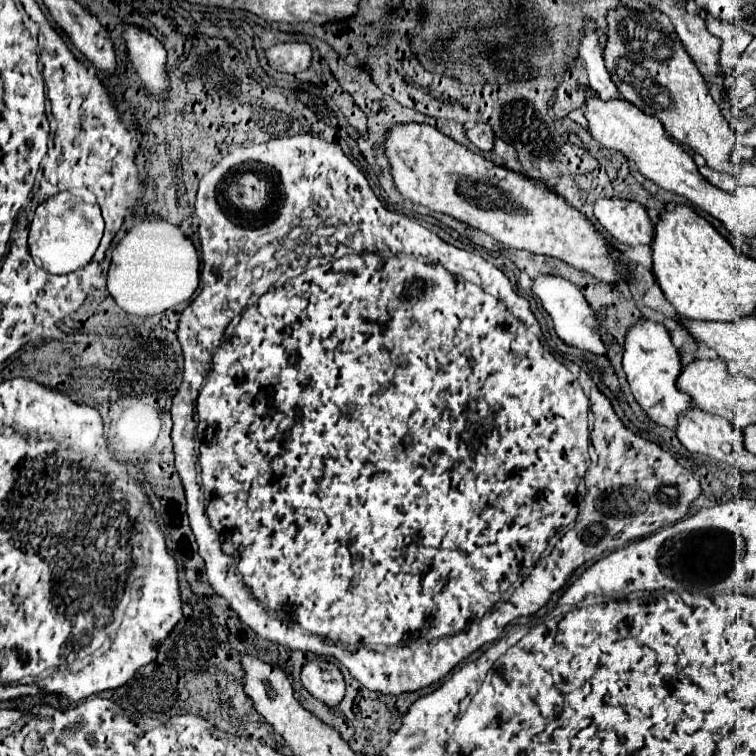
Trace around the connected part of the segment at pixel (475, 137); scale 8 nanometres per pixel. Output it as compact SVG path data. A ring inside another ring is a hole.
M477 123L473 125L471 129L467 129L467 135L469 135L469 141L481 149L481 151L493 151L493 145L495 145L495 133L491 129L491 125L487 123Z

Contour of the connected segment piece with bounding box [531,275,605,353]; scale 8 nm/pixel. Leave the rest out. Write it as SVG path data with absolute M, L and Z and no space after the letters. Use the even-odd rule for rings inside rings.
M537 275L531 281L531 291L541 299L541 305L551 315L555 333L559 335L559 339L563 343L591 351L591 353L605 353L605 345L597 331L599 321L595 317L595 311L589 307L583 293L575 285L571 285L567 279L557 277L557 275Z

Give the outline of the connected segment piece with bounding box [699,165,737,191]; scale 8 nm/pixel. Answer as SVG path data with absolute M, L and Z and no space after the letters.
M705 165L705 167L699 167L699 173L703 173L705 179L709 179L709 183L713 183L715 187L719 187L719 189L723 189L723 191L735 191L735 189L737 189L737 179L735 179L733 175L713 171L713 169L709 169L707 165Z

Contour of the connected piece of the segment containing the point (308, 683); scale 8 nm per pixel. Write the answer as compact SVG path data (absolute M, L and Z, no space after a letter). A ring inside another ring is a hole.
M313 659L303 665L301 681L305 689L319 701L329 707L335 707L343 701L345 681L335 663L325 659Z

